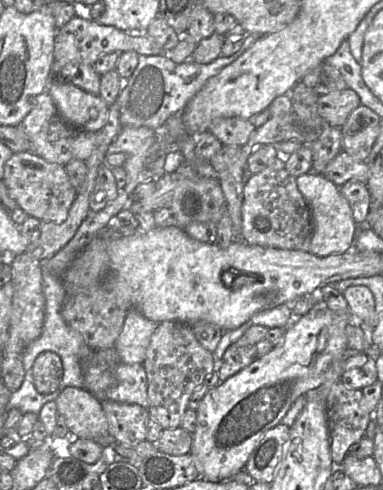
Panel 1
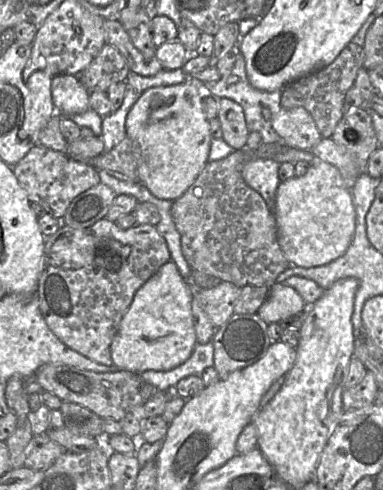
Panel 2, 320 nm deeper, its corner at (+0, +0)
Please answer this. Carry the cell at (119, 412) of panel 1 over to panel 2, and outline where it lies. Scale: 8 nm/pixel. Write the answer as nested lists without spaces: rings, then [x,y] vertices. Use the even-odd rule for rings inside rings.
[[[47,363],[36,370],[33,379],[43,391],[56,395],[62,401],[80,404],[102,419],[120,422],[133,407],[145,402],[141,395],[144,381],[139,374],[129,371],[96,373],[62,363]]]

